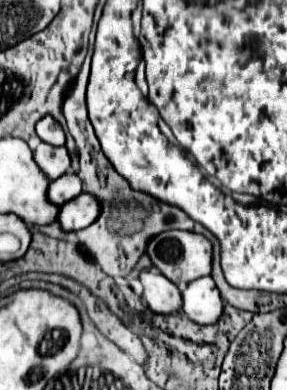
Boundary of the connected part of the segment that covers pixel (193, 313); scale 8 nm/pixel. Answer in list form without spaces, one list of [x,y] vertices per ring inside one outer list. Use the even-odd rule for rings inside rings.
[[[201,277],[193,283],[189,283],[183,291],[183,307],[181,313],[185,313],[189,319],[201,325],[209,325],[219,321],[223,313],[223,299],[219,295],[219,289],[211,277]]]

